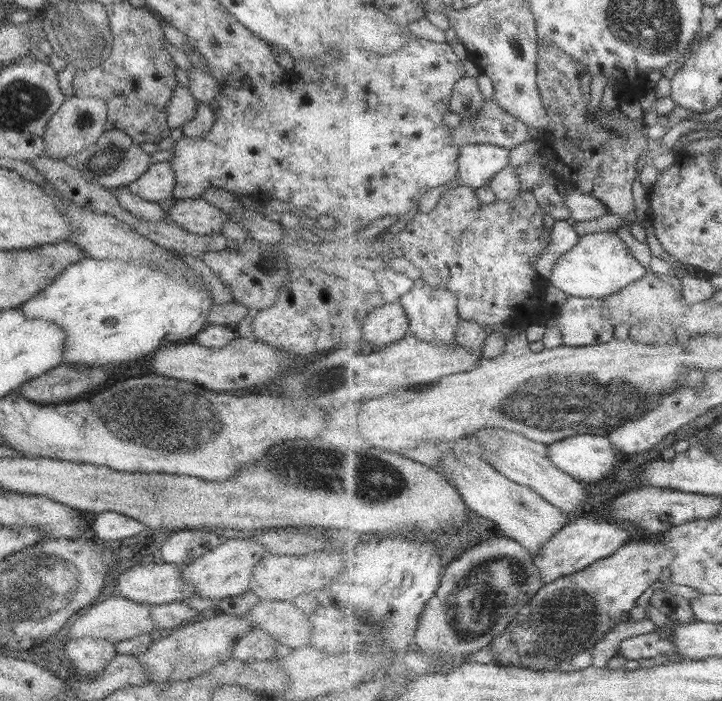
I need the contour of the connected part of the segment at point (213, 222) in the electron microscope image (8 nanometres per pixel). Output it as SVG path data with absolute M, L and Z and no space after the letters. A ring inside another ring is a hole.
M201 197L173 199L172 206L165 213L177 226L196 235L217 234L228 219L221 209Z

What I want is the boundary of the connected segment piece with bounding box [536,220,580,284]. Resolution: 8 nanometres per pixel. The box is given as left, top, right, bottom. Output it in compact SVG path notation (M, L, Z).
M555 220L551 227L551 242L536 262L536 268L543 283L548 283L554 264L566 252L577 246L580 236L573 225L565 220Z

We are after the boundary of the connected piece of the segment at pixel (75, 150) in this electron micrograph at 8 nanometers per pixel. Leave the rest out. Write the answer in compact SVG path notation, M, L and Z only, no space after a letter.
M72 95L65 99L61 106L49 117L47 128L43 132L45 155L54 159L73 156L85 150L89 145L95 144L103 135L103 124L106 121L106 106L98 96L78 97Z

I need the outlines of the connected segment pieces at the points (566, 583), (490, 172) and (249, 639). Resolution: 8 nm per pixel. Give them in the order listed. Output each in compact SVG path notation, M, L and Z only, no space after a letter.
M638 539L621 547L613 556L597 560L585 570L544 585L531 602L521 609L506 631L491 644L497 664L541 670L558 669L561 663L571 660L583 649L592 649L605 638L607 632L622 622L623 615L635 606L635 600L661 578L663 570L669 569L675 559L676 552L662 539L657 542Z
M471 144L461 148L461 184L476 188L488 182L509 164L510 149L491 144Z
M252 629L236 640L232 648L234 660L252 663L252 660L263 660L274 655L278 646L276 639L263 629Z

